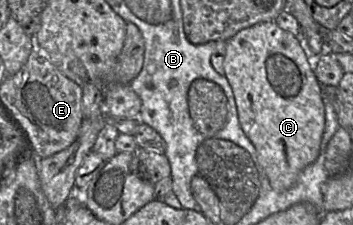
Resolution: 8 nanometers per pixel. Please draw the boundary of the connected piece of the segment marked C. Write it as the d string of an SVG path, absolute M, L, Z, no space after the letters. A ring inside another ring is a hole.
M274 21L259 23L239 31L232 38L226 41L225 54L223 57L223 75L228 80L228 83L232 89L239 125L246 137L253 144L257 152L258 162L265 171L270 185L276 191L285 191L292 188L295 185L301 171L305 167L314 163L319 157L321 153L321 140L325 127L322 86L319 84L313 73L309 58L305 52L305 44L302 41L301 35L299 34L299 36L294 36L291 33L280 29Z

